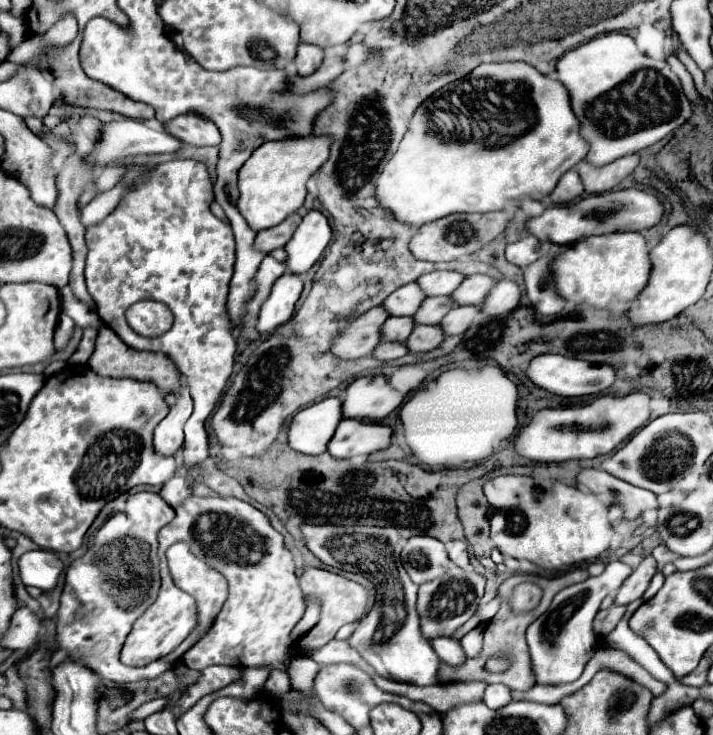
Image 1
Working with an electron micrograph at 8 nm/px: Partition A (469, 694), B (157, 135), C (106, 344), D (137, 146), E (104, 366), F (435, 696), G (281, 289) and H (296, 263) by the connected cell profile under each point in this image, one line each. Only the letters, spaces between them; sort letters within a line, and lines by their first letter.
A F
B D
C E
G
H

